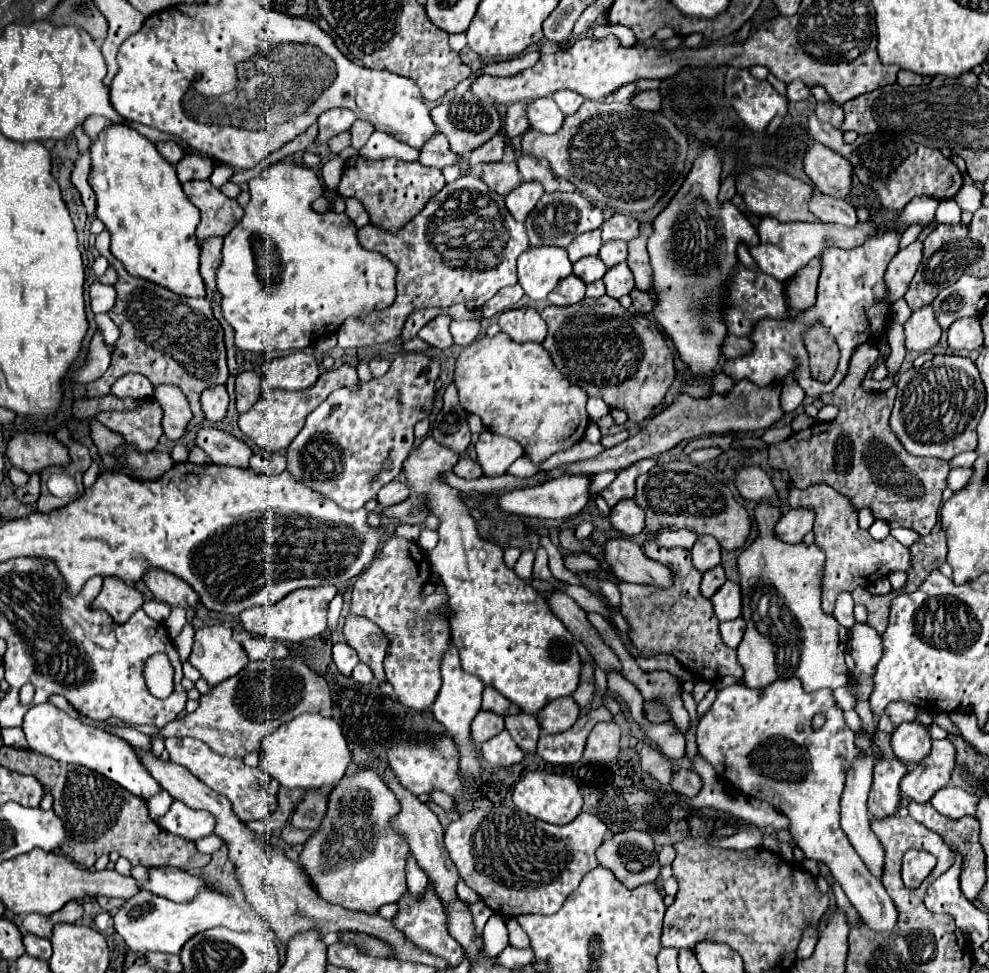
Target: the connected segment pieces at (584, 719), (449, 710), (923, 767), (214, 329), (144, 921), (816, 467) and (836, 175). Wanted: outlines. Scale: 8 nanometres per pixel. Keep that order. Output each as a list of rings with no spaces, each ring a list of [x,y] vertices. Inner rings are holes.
[[[595,708],[589,710],[587,714],[581,714],[579,720],[565,732],[551,734],[551,736],[541,736],[539,738],[539,748],[537,754],[551,764],[575,764],[581,760],[583,750],[585,750],[585,740],[591,732],[591,728],[597,722],[611,720],[611,712],[607,708]]]
[[[451,646],[449,652],[443,656],[441,674],[443,674],[443,686],[441,686],[439,694],[437,694],[437,700],[431,706],[431,712],[445,726],[445,730],[451,734],[451,738],[455,740],[455,746],[457,746],[459,758],[461,758],[461,776],[467,782],[477,782],[481,778],[483,766],[481,766],[481,760],[479,760],[479,750],[475,748],[475,742],[471,738],[471,722],[477,716],[477,712],[481,710],[483,684],[481,684],[481,680],[477,676],[471,676],[471,674],[461,670],[459,654],[457,654],[455,646]]]
[[[949,738],[933,740],[931,754],[901,780],[901,794],[915,802],[929,802],[931,796],[947,786],[955,768],[955,746]]]
[[[103,230],[97,236],[95,244],[101,256],[105,256],[119,274],[119,280],[115,284],[117,304],[109,312],[109,316],[121,328],[121,338],[115,344],[109,370],[99,380],[87,386],[87,396],[107,396],[115,380],[119,380],[119,376],[139,372],[147,376],[153,386],[161,386],[161,384],[177,386],[187,396],[195,414],[195,424],[199,424],[203,420],[203,414],[199,412],[201,392],[205,388],[213,388],[215,384],[225,386],[229,378],[223,328],[215,320],[209,300],[177,296],[175,292],[161,288],[159,284],[149,284],[147,280],[129,276],[123,264],[109,250],[107,230]]]
[[[207,888],[195,900],[187,904],[177,904],[161,896],[153,896],[151,892],[139,892],[131,900],[127,900],[123,908],[119,908],[119,912],[113,916],[113,928],[133,952],[145,954],[153,950],[153,952],[177,954],[191,936],[207,928],[225,926],[229,930],[247,932],[255,929],[256,925],[265,924],[246,901],[245,895],[239,896],[244,896],[244,902],[233,902],[221,890]]]
[[[861,344],[851,356],[849,372],[841,386],[837,386],[829,394],[821,394],[825,404],[839,406],[839,414],[833,422],[817,422],[807,430],[795,432],[787,440],[769,446],[769,466],[775,470],[787,470],[793,486],[807,488],[811,484],[825,482],[837,492],[851,498],[855,508],[871,506],[875,518],[883,518],[891,524],[891,528],[911,528],[921,536],[929,534],[937,524],[937,512],[941,506],[941,492],[945,490],[945,480],[949,472],[949,464],[939,458],[919,458],[905,452],[899,444],[897,436],[889,428],[889,414],[893,408],[893,400],[897,388],[891,386],[885,392],[865,392],[861,390],[862,377],[876,363],[879,351],[875,344]],[[879,446],[881,450],[873,450],[875,458],[869,456],[869,448]],[[889,454],[893,456],[893,474],[873,472],[873,466],[889,464]]]
[[[813,144],[807,150],[803,164],[807,176],[823,194],[845,198],[851,192],[851,164],[837,152],[825,148],[823,144]]]

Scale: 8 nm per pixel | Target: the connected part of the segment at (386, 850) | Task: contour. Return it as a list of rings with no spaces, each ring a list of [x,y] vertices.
[[[373,770],[357,772],[353,778],[343,778],[337,782],[329,796],[327,816],[315,836],[311,836],[305,842],[305,848],[301,852],[301,866],[313,880],[313,886],[321,894],[321,898],[329,900],[331,904],[339,904],[343,908],[351,910],[363,910],[369,914],[375,914],[379,906],[397,902],[401,894],[405,892],[405,860],[409,854],[409,846],[405,840],[395,834],[389,826],[391,816],[399,812],[399,802],[395,794],[387,788],[383,778]]]

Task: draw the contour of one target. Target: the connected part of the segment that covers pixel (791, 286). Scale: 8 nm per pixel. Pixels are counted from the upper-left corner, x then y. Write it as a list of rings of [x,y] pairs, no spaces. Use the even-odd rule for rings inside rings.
[[[813,258],[805,268],[801,268],[787,284],[785,294],[793,310],[809,310],[817,298],[817,282],[821,274],[821,260]]]

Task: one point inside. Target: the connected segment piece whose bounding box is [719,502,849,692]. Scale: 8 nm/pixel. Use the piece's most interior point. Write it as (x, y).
(788, 634)

